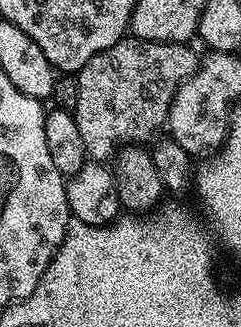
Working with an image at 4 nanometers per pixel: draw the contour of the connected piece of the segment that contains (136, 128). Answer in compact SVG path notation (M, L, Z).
M123 37L116 45L96 53L92 61L82 66L82 70L76 75L78 92L72 114L76 126L80 129L80 137L84 140L86 154L91 160L110 161L127 145L149 144L159 134L157 131L167 126L170 106L176 93L182 83L192 77L200 62L200 55L197 55L192 48L193 46L185 43L157 43Z

